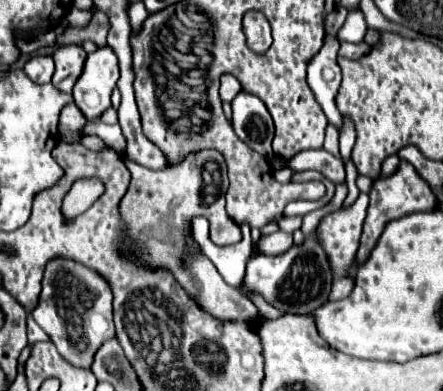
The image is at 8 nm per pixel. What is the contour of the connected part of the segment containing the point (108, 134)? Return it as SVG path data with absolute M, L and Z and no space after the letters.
M91 121L83 127L81 133L93 133L97 137L101 137L103 141L107 141L107 145L111 149L115 149L117 153L123 153L125 151L125 135L121 133L121 127L119 125L105 125L101 121Z

